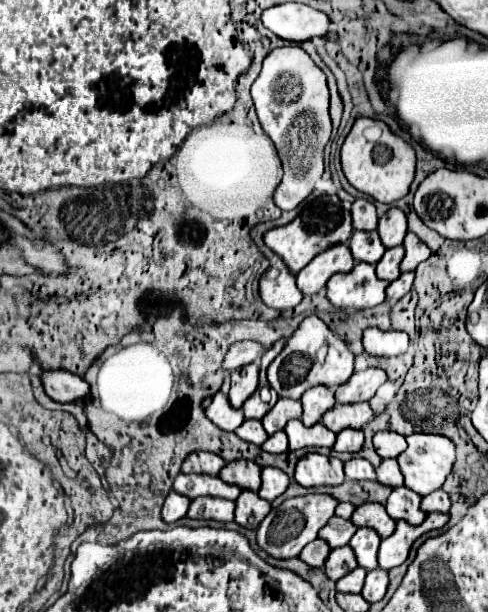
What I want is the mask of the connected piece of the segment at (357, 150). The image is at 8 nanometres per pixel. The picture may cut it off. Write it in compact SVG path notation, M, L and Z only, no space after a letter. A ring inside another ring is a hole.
M368 117L356 119L352 131L348 133L348 137L342 145L340 155L342 155L342 171L344 171L346 179L350 181L350 185L356 187L358 191L370 195L372 199L376 199L380 203L394 203L410 191L410 185L414 181L414 171L416 171L414 149L410 143L406 143L398 135L394 135L390 131L390 127L384 125L382 121L374 121ZM372 125L382 127L382 135L376 143L372 143L364 137L364 129L372 127Z

